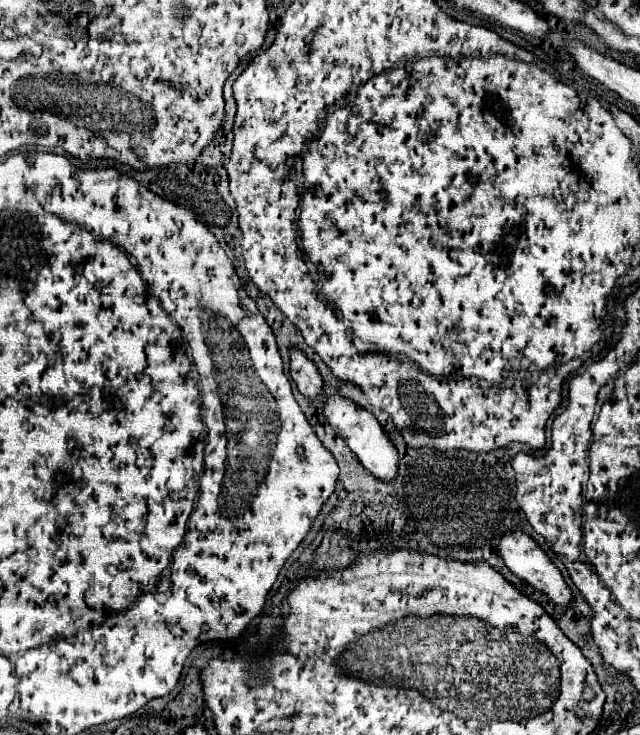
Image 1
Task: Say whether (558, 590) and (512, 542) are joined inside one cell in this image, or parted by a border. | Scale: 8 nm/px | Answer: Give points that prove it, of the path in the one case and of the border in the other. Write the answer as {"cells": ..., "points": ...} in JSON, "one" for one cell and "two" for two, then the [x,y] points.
{"cells":"one","points":[[550,575],[528,562]]}

